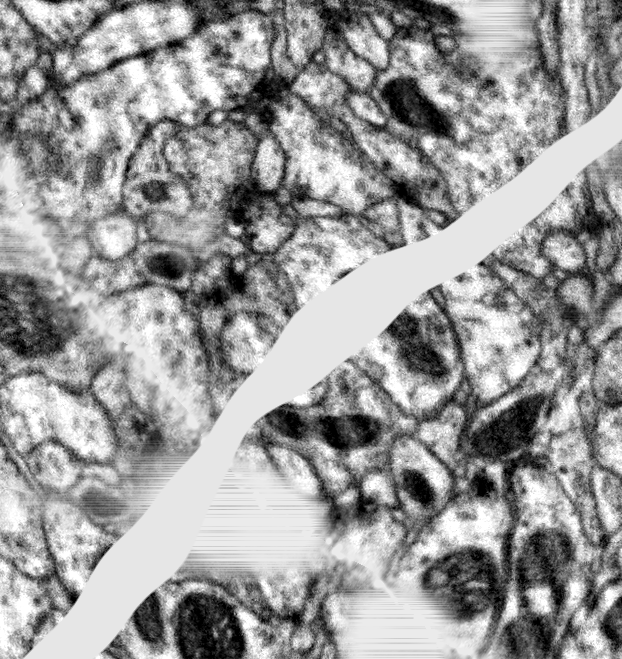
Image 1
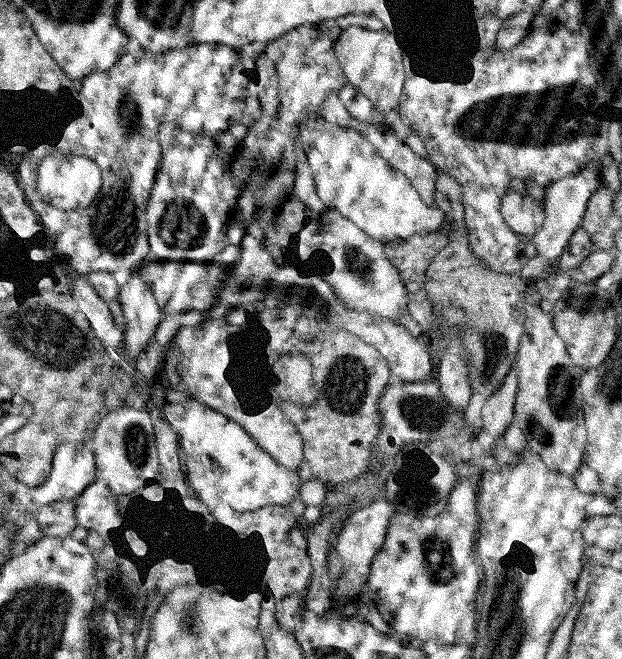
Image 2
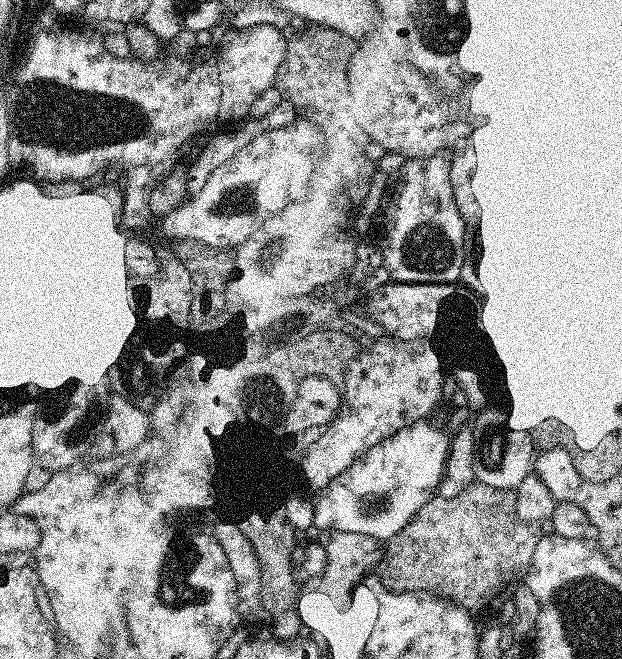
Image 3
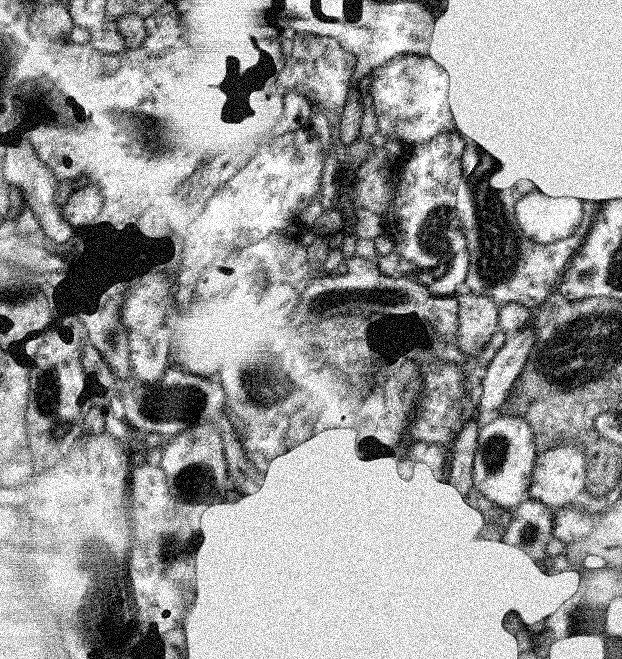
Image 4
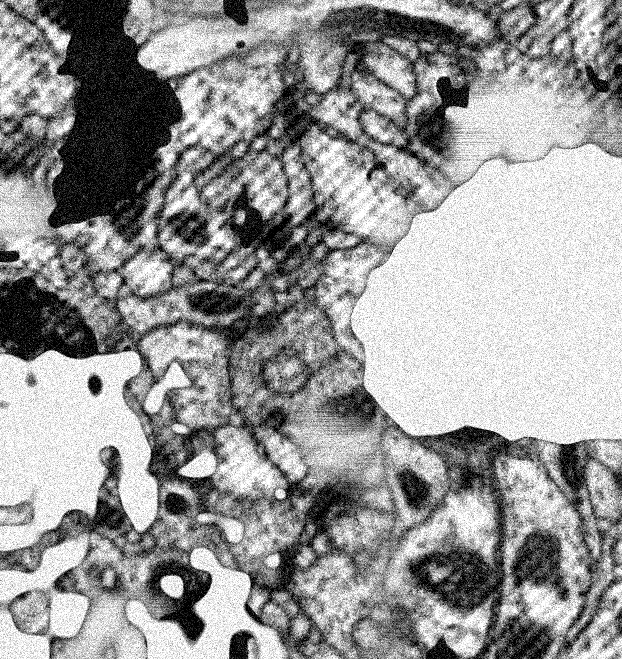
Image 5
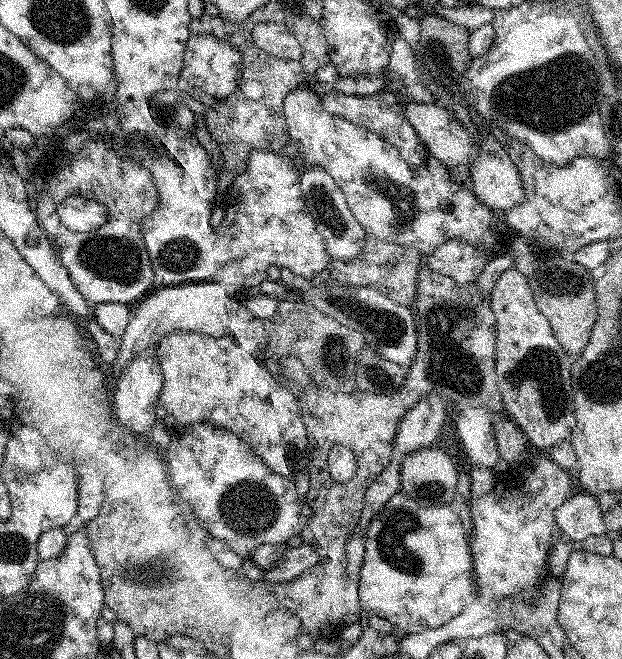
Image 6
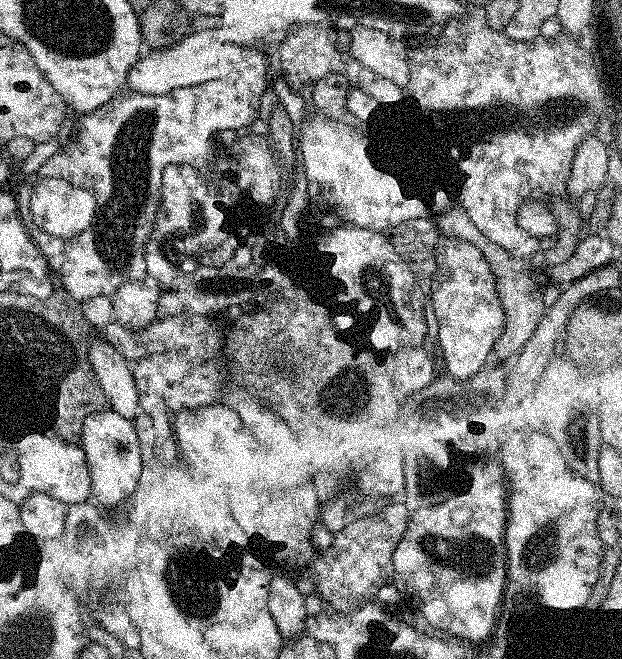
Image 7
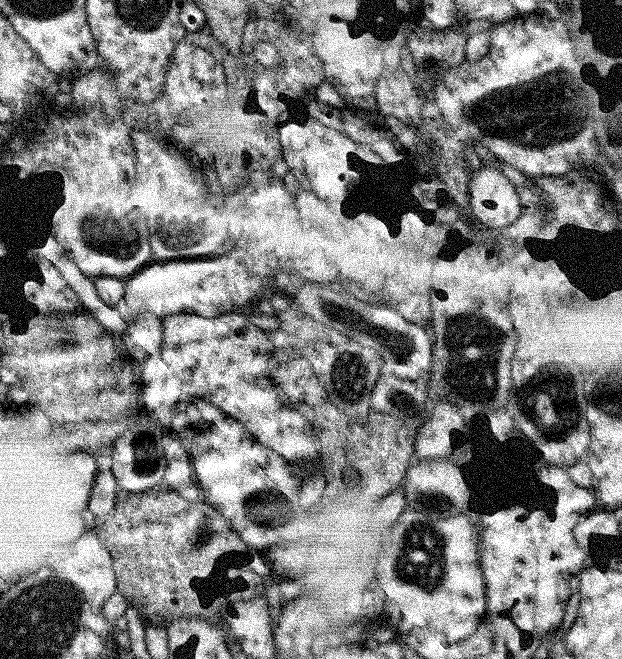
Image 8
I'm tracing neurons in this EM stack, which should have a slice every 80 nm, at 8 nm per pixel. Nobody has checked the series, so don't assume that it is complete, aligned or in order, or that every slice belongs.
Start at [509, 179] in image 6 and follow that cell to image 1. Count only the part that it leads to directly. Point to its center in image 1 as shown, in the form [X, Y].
[565, 252]

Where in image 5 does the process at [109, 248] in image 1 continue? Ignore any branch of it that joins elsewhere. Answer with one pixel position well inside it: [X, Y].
[147, 276]

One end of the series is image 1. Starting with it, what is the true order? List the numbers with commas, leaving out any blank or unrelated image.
1, 5, 7, 4, 2, 3, 8, 6

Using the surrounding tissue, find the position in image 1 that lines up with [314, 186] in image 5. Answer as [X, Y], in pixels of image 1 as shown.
[284, 155]

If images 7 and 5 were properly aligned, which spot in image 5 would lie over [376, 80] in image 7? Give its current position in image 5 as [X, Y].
[384, 96]

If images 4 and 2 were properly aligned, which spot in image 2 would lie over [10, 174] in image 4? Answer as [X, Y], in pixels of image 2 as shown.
[600, 186]

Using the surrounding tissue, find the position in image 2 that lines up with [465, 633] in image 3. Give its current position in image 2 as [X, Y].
[160, 635]

